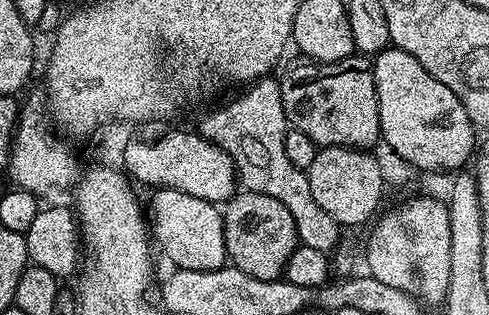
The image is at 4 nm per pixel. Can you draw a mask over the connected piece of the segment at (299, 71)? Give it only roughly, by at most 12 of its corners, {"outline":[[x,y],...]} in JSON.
{"outline":[[372,61],[279,78],[289,126],[318,147],[381,140]]}

